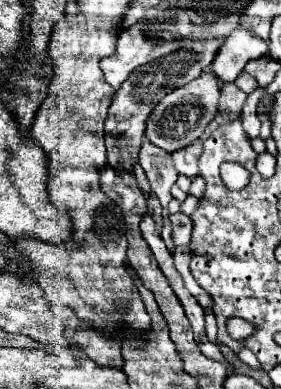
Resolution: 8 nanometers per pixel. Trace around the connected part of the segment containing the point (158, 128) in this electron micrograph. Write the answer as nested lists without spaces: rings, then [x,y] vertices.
[[[202,71],[202,75],[196,77],[194,81],[168,93],[156,105],[156,109],[152,111],[146,123],[146,139],[150,139],[154,145],[158,145],[164,151],[180,151],[190,143],[194,143],[204,133],[208,123],[216,117],[220,105],[220,89],[222,89],[220,79],[216,79],[212,71]]]

